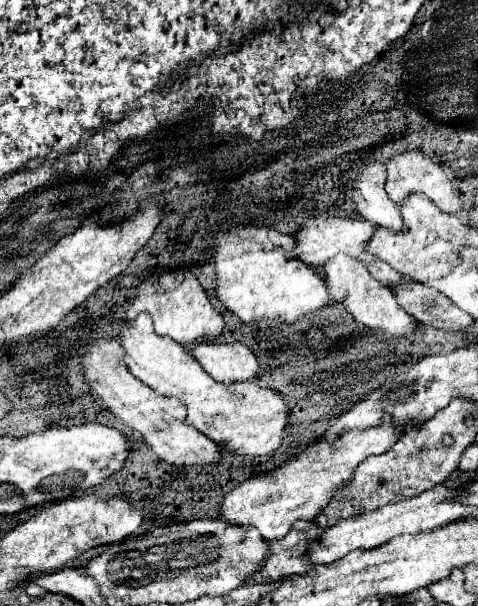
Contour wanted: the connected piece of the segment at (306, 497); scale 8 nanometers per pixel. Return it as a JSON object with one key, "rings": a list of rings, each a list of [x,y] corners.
{"rings":[[[383,417],[379,427],[367,429],[363,433],[345,433],[333,447],[329,447],[325,441],[319,441],[319,445],[311,445],[311,449],[305,449],[287,461],[279,469],[279,475],[253,477],[229,491],[221,503],[221,515],[231,523],[257,527],[267,541],[281,539],[295,521],[311,521],[315,513],[329,503],[333,493],[347,485],[361,461],[371,455],[385,453],[399,437],[401,433],[393,429],[387,417]]]}

